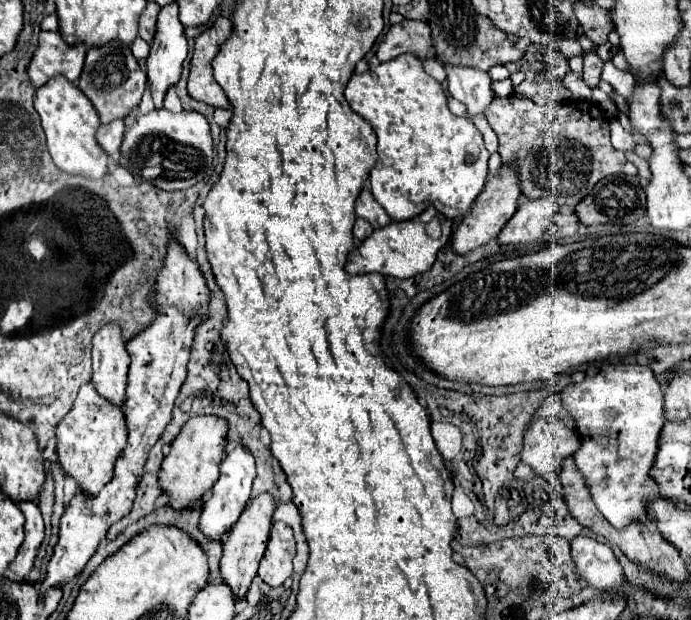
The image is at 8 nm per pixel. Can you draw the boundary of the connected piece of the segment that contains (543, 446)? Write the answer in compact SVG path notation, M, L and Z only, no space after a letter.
M538 419L528 425L524 435L522 461L532 467L534 475L548 479L548 475L560 475L562 461L580 447L578 433L568 429L556 419Z

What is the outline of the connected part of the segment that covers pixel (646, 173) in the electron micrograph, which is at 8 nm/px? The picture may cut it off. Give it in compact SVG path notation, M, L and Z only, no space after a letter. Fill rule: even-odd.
M632 151L632 153L626 153L626 157L628 157L628 161L632 161L632 163L638 167L638 175L640 175L642 179L650 179L650 177L652 177L650 165L648 165L646 159L640 159L634 151Z

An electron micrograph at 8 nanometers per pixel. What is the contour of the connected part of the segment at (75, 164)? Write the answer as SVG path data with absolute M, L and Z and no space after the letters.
M62 77L50 79L50 83L42 85L36 91L34 107L42 119L42 129L46 133L48 151L58 169L80 175L88 179L102 179L110 173L110 163L114 161L96 141L96 131L100 127L100 117L92 105L92 101L70 81Z

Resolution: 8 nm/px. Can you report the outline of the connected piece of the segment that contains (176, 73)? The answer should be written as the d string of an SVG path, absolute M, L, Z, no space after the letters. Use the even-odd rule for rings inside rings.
M170 3L166 7L162 7L160 15L158 15L158 29L156 29L156 35L154 35L154 41L152 41L152 47L150 47L150 55L148 55L148 79L152 83L152 99L154 99L154 105L156 109L162 107L162 99L164 99L164 93L168 87L176 85L178 79L180 79L180 73L182 73L182 63L188 55L188 43L186 43L186 35L184 35L184 27L178 19L178 3Z

